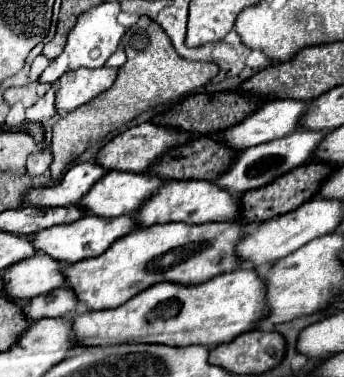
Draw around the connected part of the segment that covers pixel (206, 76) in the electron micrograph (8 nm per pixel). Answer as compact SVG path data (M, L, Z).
M140 17L140 21L126 31L124 51L126 51L126 65L120 67L114 85L96 99L92 99L90 103L66 113L54 125L54 135L52 135L54 161L50 165L52 181L58 181L64 169L72 161L76 161L90 145L100 143L108 133L124 127L126 123L130 123L148 109L154 109L158 105L168 105L172 101L178 103L192 89L206 85L212 77L218 75L216 63L196 63L182 59L174 51L164 29L158 23L154 23L150 17Z

